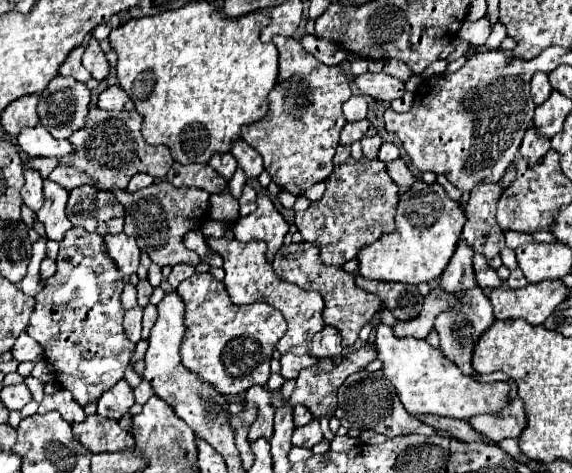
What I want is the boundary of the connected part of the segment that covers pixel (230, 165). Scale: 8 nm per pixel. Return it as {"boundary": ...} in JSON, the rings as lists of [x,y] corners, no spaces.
{"boundary":[[[215,153],[215,155],[211,155],[209,165],[211,165],[219,175],[223,175],[223,177],[229,181],[231,175],[233,175],[233,171],[235,171],[235,167],[237,167],[237,161],[235,161],[235,157],[233,157],[231,153]]]}

